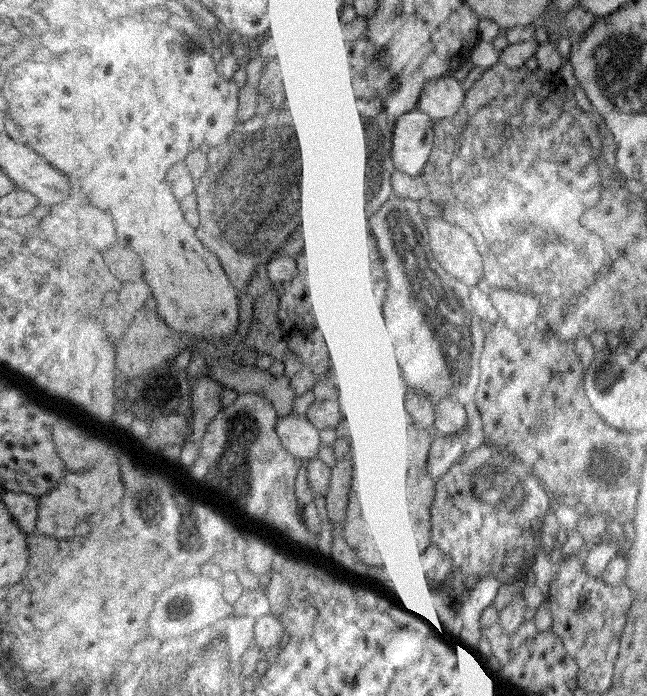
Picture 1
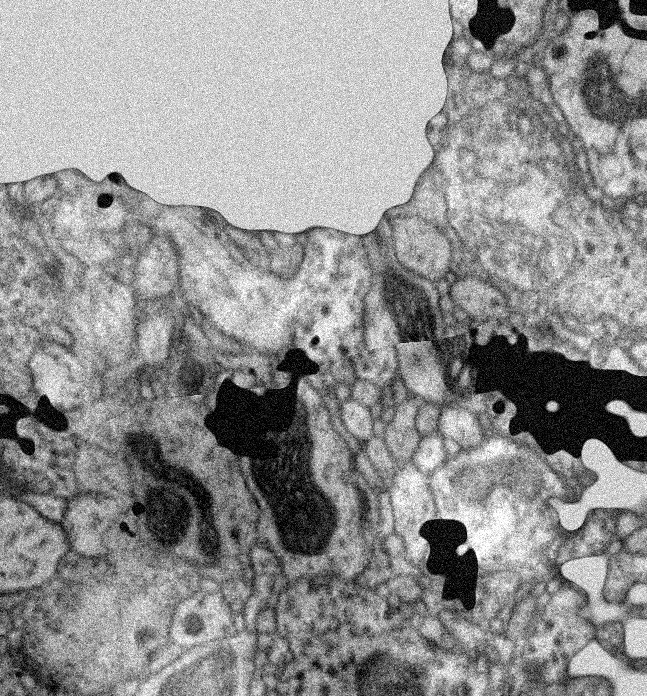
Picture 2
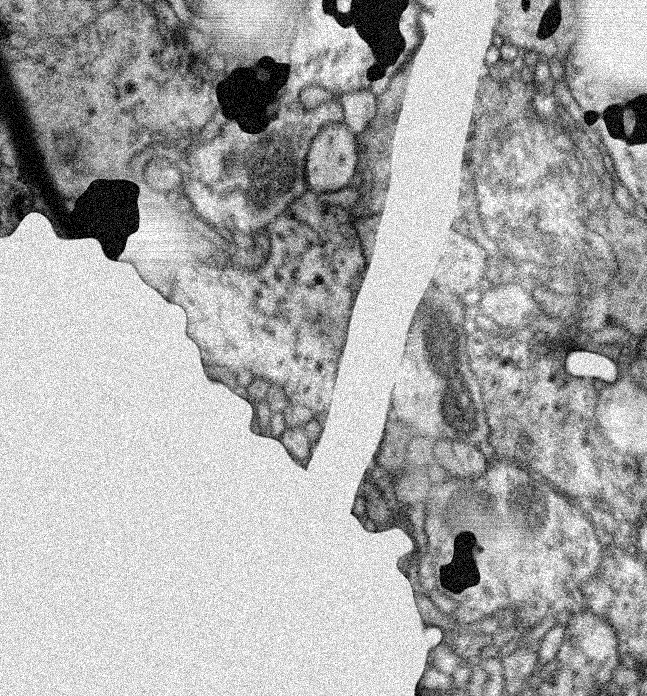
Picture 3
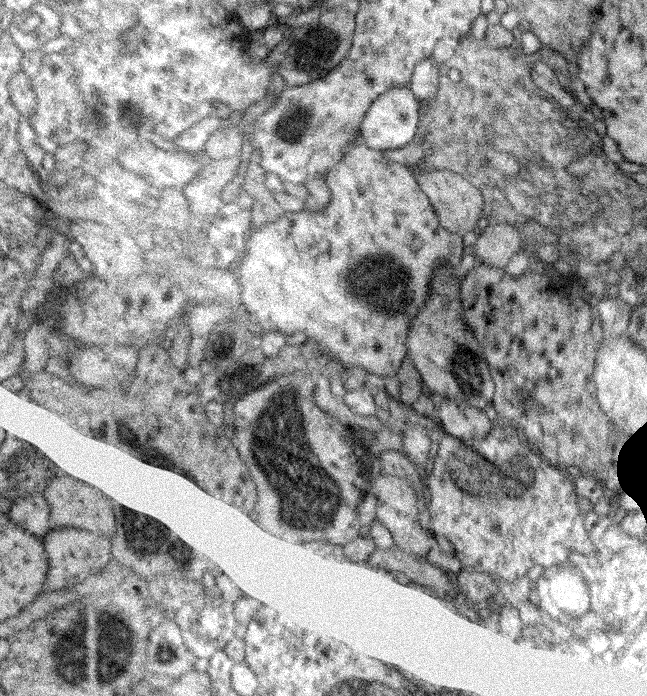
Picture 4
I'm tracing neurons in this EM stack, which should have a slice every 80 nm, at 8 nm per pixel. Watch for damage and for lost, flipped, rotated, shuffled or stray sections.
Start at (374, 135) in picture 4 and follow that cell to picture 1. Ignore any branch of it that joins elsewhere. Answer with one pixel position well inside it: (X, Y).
(415, 133)

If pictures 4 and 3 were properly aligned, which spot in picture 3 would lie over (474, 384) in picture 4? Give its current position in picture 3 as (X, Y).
(472, 431)

